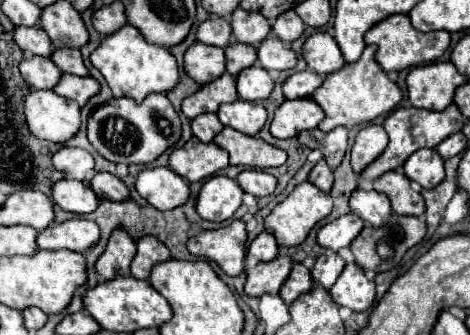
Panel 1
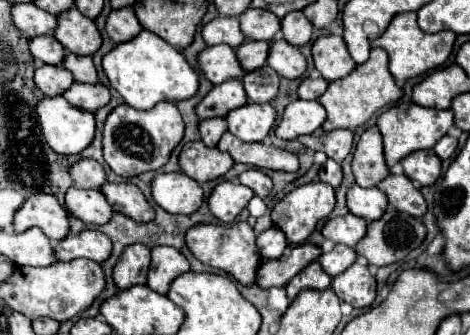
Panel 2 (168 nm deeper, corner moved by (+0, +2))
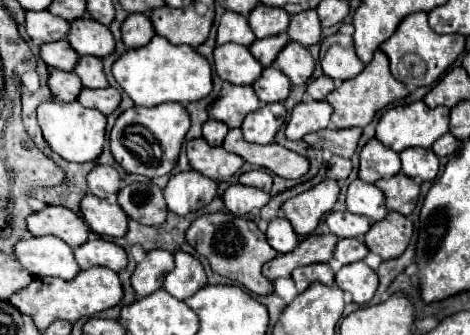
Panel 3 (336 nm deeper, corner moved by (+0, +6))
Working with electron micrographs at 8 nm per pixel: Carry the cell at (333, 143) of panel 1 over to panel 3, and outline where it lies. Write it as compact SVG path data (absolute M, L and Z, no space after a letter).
M325 128L321 132L311 132L303 136L303 142L307 142L311 148L329 150L337 156L351 158L351 154L357 148L359 136L361 136L361 128L343 128L343 130Z

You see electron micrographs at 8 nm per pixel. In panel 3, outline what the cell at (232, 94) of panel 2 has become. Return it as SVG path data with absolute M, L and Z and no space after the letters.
M223 82L223 88L217 100L209 106L209 116L225 122L229 128L241 126L245 114L257 110L261 106L251 86L237 86Z

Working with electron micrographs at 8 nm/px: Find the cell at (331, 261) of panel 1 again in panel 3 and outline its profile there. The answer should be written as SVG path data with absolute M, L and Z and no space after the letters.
M341 238L339 242L337 242L337 248L335 248L335 252L333 252L333 258L339 262L339 264L353 264L353 262L359 262L359 260L363 260L365 256L367 256L367 248L363 246L363 242L359 242L359 240L355 240L355 238Z

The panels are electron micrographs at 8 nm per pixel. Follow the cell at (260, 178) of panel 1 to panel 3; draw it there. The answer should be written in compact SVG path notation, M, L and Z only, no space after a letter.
M265 170L245 172L245 174L239 176L239 182L245 184L245 186L255 186L255 188L259 188L259 190L263 190L263 192L269 192L269 190L271 190L271 184L273 184L271 176L269 176Z

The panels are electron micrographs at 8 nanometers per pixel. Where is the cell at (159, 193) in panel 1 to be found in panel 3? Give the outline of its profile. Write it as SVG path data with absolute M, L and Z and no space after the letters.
M189 170L173 174L163 188L167 208L179 216L191 214L207 206L217 194L217 182L203 174Z

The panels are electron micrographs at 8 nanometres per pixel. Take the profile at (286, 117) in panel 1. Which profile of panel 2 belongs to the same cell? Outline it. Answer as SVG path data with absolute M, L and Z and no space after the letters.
M297 100L285 108L283 120L275 134L283 140L295 140L303 134L311 134L325 122L327 112L317 100Z

